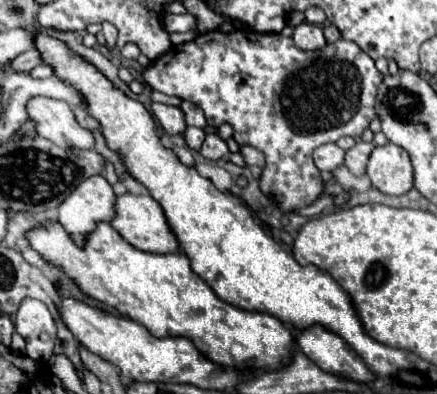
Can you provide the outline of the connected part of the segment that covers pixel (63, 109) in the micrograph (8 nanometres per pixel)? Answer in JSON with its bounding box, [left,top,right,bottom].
[27,96,93,148]

